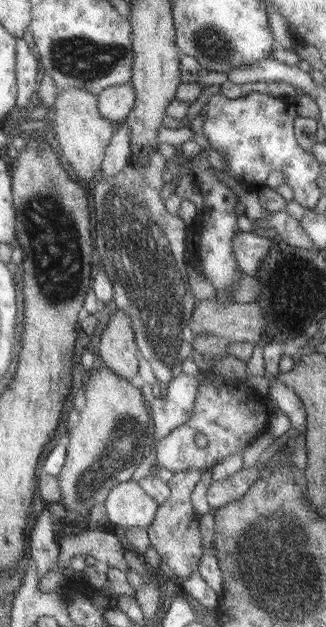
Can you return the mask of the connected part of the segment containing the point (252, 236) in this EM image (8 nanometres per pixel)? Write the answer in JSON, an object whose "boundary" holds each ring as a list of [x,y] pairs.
{"boundary":[[[253,231],[236,234],[232,246],[240,269],[251,276],[257,274],[261,261],[268,257],[273,243],[271,239],[259,236]]]}

